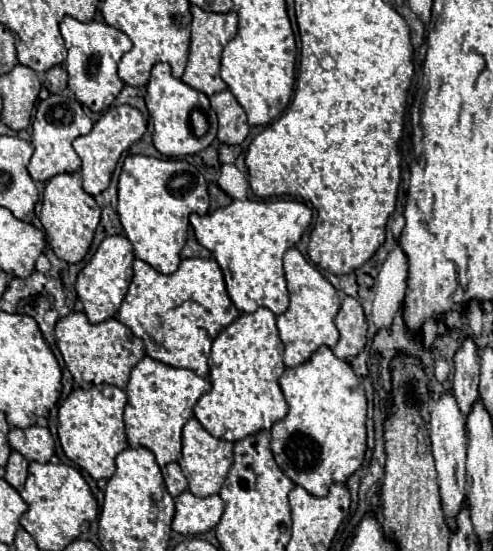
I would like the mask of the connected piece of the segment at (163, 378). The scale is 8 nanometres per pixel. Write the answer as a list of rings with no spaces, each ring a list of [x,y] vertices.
[[[143,357],[131,371],[129,385],[127,385],[127,405],[125,405],[125,431],[127,441],[131,447],[147,447],[153,451],[159,467],[165,467],[171,461],[177,461],[181,457],[181,429],[183,425],[193,417],[193,405],[197,399],[211,389],[211,383],[203,377],[199,377],[191,369],[175,369],[161,361],[155,361],[151,357]]]

